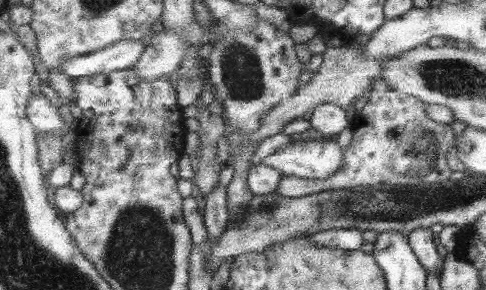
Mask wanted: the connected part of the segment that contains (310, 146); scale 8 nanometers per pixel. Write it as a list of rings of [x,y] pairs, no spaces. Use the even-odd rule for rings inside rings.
[[[309,140],[287,144],[268,155],[263,163],[279,169],[284,175],[324,180],[341,170],[345,152],[338,141]]]

